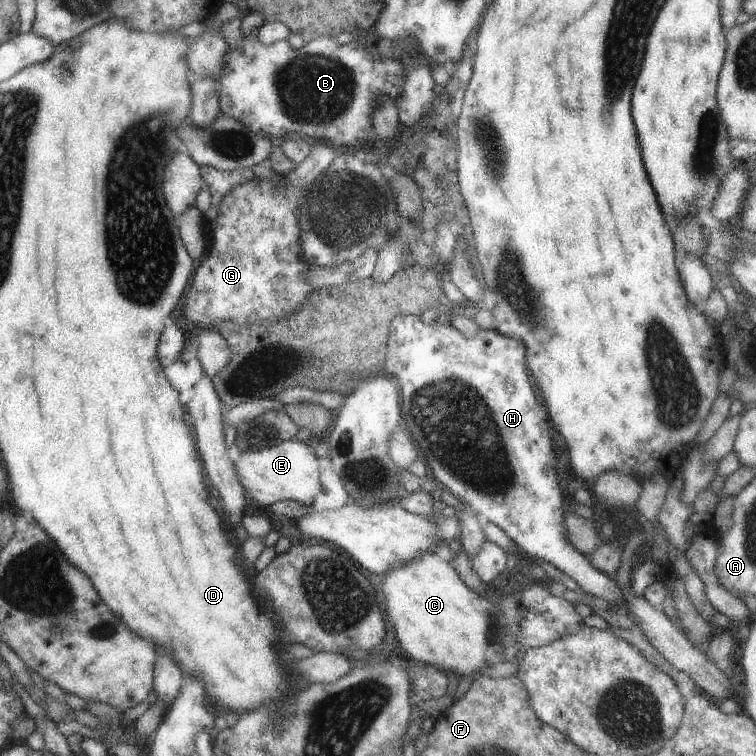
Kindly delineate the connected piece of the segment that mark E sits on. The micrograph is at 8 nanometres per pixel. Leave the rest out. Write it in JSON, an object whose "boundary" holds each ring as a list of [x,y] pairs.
{"boundary":[[[288,439],[269,447],[247,447],[232,453],[234,474],[245,497],[261,508],[269,508],[271,504],[283,500],[296,500],[307,507],[311,506],[314,498],[320,496],[321,490],[317,458],[312,452],[312,444]]]}

